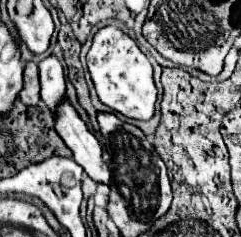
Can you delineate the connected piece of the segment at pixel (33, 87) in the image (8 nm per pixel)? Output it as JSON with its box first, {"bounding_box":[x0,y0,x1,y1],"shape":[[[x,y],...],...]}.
{"bounding_box":[19,63,41,107],"shape":[[[35,63],[25,65],[25,85],[23,85],[23,91],[19,93],[19,99],[25,105],[33,105],[33,107],[41,101],[41,97],[39,97],[39,69]]]}

